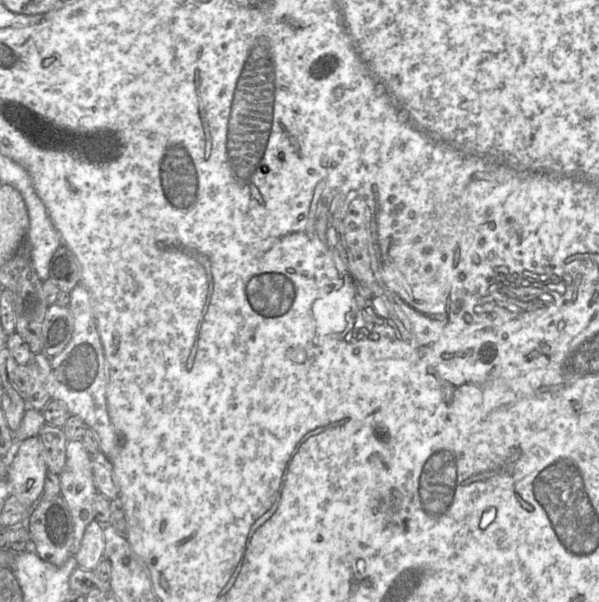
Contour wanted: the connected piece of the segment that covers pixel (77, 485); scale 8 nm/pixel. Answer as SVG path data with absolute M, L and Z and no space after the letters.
M70 439L66 445L66 462L59 475L61 495L72 515L74 539L72 556L78 552L86 527L94 518L94 498L97 491L92 476L90 454L81 439Z

